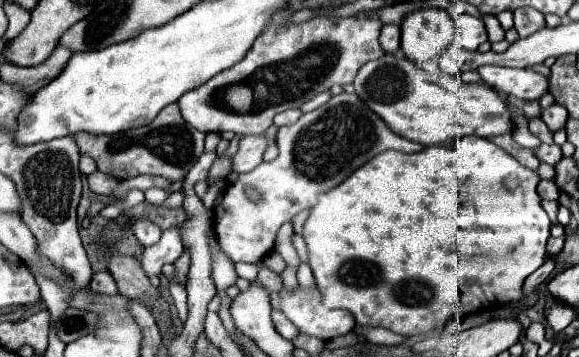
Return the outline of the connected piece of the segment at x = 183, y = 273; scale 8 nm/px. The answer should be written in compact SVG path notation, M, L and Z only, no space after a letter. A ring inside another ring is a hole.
M183 253L183 255L181 255L177 261L175 261L175 267L177 267L177 273L175 273L177 281L185 283L185 277L187 277L187 269L189 269L189 255L187 255L187 253Z

